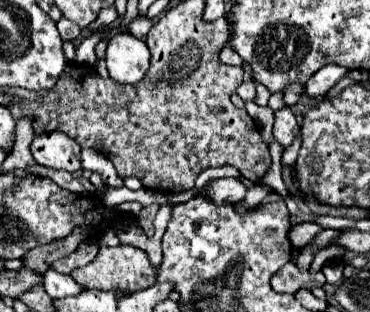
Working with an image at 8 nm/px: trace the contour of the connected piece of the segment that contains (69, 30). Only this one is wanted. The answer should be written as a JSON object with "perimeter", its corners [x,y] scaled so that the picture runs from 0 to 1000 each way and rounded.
{"perimeter":[[[162,61],[151,80],[157,80],[157,99],[162,99],[162,112],[168,112],[173,131],[205,131],[205,125],[211,125],[216,93],[211,93],[195,67],[184,67],[184,61]]]}

